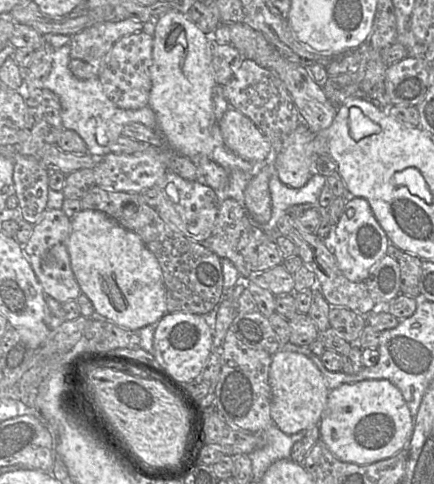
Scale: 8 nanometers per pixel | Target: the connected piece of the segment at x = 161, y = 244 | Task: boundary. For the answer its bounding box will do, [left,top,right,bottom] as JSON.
[81,185,224,315]

